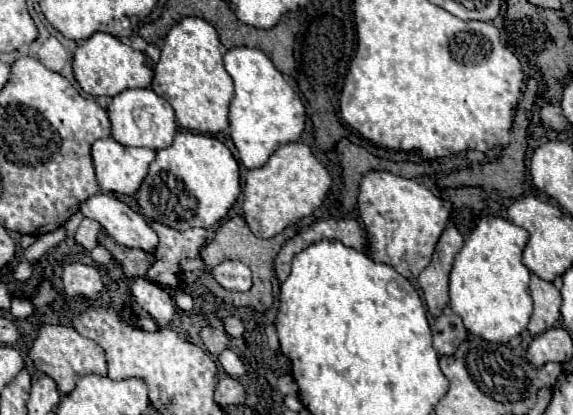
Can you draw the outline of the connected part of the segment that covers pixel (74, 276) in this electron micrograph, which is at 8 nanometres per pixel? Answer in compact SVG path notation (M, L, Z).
M73 262L63 270L63 290L67 296L97 298L103 290L101 272L95 266Z

